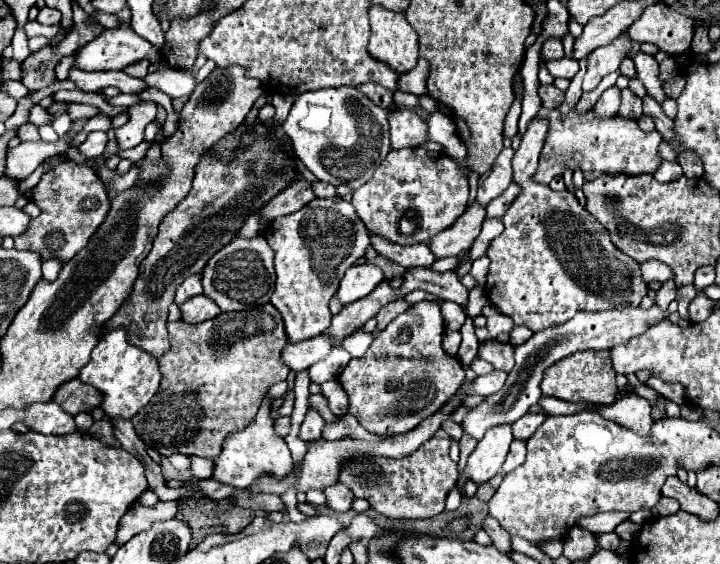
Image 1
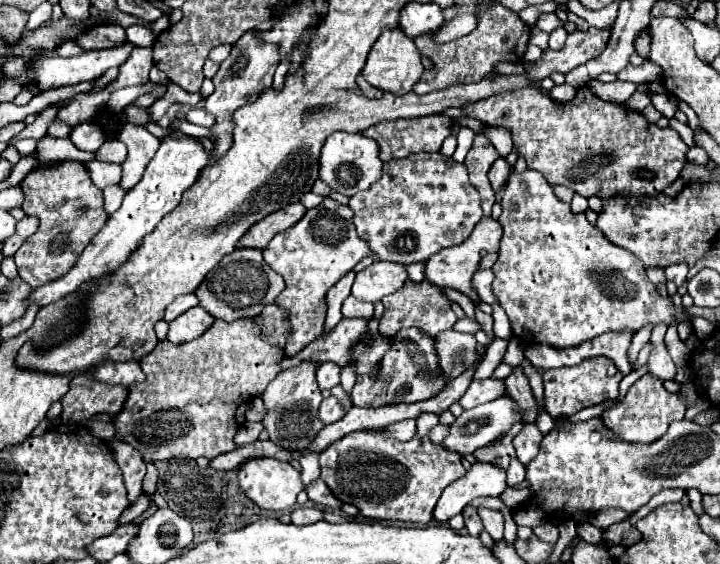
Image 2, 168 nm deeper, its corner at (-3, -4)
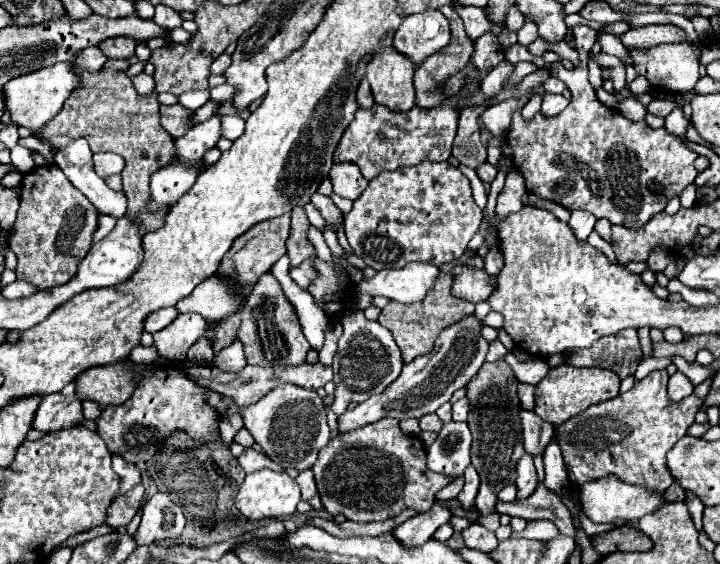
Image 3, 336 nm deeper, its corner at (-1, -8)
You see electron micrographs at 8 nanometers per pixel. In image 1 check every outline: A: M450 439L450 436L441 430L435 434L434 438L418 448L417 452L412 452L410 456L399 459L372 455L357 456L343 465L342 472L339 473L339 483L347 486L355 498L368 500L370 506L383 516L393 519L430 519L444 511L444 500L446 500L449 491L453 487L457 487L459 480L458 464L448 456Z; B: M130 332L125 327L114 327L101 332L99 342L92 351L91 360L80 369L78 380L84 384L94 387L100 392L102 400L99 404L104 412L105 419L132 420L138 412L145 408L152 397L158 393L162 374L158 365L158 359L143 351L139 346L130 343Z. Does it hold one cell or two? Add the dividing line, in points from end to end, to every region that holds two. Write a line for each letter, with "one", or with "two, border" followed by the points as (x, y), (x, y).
A: one
B: one

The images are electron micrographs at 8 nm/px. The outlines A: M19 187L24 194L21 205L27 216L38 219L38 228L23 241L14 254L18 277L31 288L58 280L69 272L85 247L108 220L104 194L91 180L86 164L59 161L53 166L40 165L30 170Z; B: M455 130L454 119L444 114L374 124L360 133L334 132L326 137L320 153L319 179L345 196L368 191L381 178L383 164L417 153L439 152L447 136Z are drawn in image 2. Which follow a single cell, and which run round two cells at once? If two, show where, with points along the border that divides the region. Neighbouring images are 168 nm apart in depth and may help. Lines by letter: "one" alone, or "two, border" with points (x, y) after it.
A: one
B: two, border (360, 132), (376, 141), (378, 155), (384, 162)

